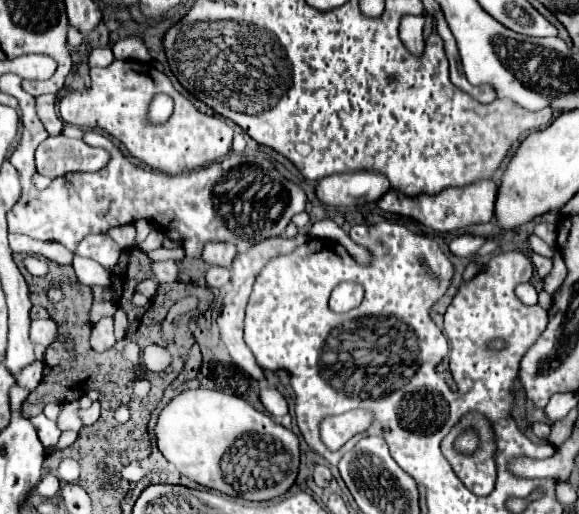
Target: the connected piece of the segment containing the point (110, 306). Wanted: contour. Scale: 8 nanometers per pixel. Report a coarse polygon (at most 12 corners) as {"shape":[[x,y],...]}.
{"shape":[[114,301],[93,302],[89,317],[93,325],[104,316],[114,316]]}

